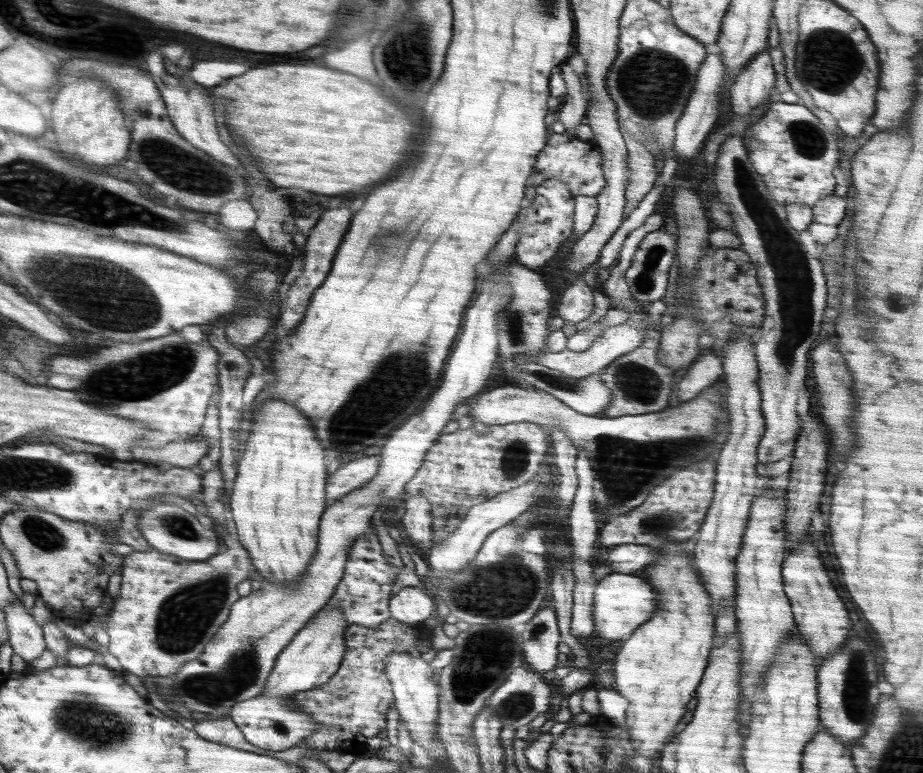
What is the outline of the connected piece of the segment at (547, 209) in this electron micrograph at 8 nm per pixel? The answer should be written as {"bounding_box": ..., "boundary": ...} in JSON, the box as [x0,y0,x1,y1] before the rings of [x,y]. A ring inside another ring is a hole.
{"bounding_box":[516,178,575,270],"boundary":[[[550,178],[536,188],[533,204],[522,208],[516,222],[522,224],[516,244],[516,262],[529,270],[541,268],[558,252],[560,245],[573,233],[573,217],[575,197],[570,193],[568,185],[557,178]]]}

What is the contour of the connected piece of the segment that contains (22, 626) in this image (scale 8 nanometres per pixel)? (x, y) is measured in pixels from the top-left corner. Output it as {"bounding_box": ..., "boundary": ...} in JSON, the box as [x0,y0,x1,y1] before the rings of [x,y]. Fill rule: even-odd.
{"bounding_box":[4,596,47,665],"boundary":[[[17,596],[4,611],[8,621],[9,642],[12,643],[13,650],[17,651],[18,656],[30,665],[36,660],[36,656],[42,656],[47,647],[45,638],[42,638],[40,625],[36,626],[32,616],[26,614],[24,604]]]}

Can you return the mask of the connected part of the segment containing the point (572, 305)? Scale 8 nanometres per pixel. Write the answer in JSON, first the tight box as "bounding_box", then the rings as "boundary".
{"bounding_box":[554,278,594,325],"boundary":[[[584,278],[570,281],[570,286],[562,294],[561,302],[554,305],[555,314],[574,325],[588,320],[594,308],[594,292],[590,282]]]}

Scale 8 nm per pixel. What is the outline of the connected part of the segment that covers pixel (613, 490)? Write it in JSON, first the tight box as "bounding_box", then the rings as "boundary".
{"bounding_box":[467,381,730,521],"boundary":[[[510,381],[489,392],[479,393],[468,404],[470,411],[467,416],[488,426],[526,421],[540,425],[544,430],[552,430],[552,427],[562,429],[562,433],[568,435],[576,448],[588,451],[594,470],[594,508],[600,521],[608,521],[641,505],[649,492],[680,466],[698,462],[698,458],[717,462],[728,438],[728,430],[718,432],[716,421],[730,422],[726,396],[720,398],[718,394],[720,382],[702,389],[692,400],[660,412],[592,417],[572,410],[544,390],[522,388]]]}

